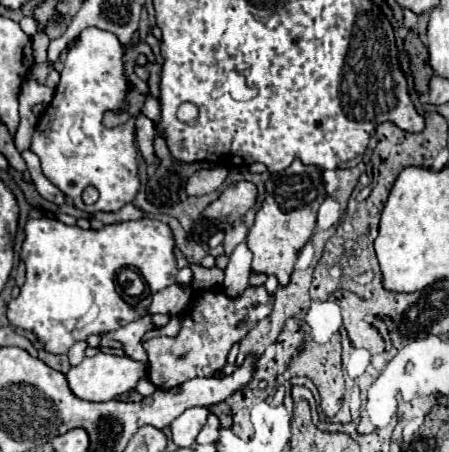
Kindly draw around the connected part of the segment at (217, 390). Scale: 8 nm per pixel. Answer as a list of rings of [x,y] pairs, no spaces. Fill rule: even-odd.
[[[247,358],[243,362],[243,366],[239,366],[233,374],[229,376],[213,376],[213,378],[193,378],[193,380],[187,380],[185,384],[181,386],[175,386],[171,390],[155,390],[153,396],[149,398],[149,422],[157,428],[163,428],[163,426],[169,426],[179,414],[183,414],[187,408],[191,406],[213,406],[213,404],[219,404],[223,400],[227,400],[227,396],[231,396],[233,392],[241,390],[253,376],[253,358]]]

